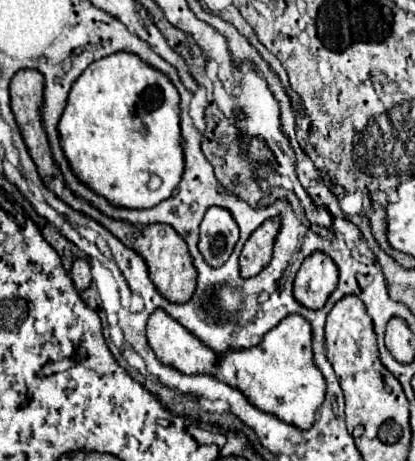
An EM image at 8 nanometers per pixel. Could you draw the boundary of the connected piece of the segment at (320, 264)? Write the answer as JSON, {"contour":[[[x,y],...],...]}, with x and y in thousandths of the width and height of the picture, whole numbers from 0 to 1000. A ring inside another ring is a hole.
{"contour":[[[754,547],[740,555],[711,599],[706,642],[740,668],[773,668],[793,638],[812,625],[817,590],[807,568],[783,547]]]}

